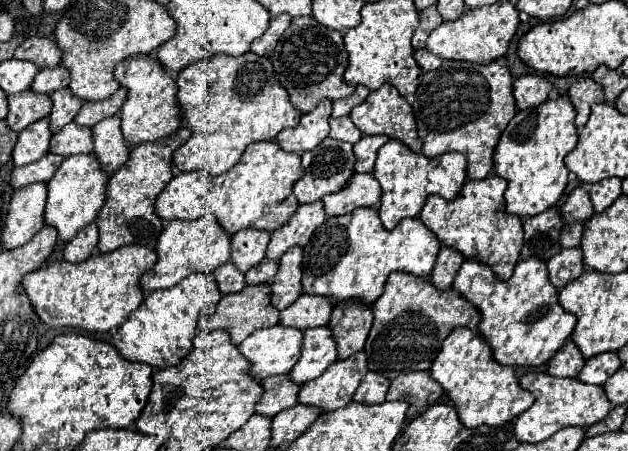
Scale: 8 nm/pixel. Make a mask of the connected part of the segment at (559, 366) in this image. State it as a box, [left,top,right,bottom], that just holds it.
[548,340,584,378]

